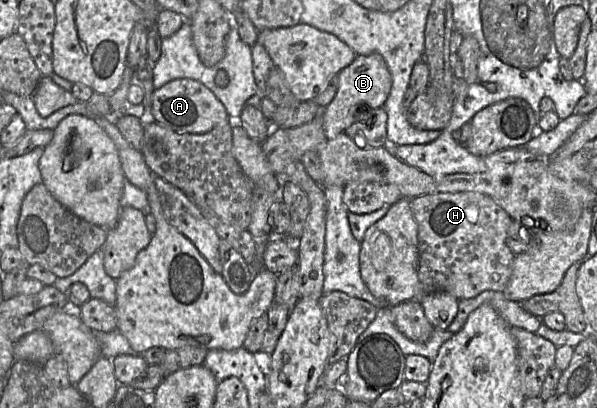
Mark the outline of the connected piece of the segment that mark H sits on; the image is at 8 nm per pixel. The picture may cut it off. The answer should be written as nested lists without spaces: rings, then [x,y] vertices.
[[[457,192],[457,193],[436,193],[426,194],[415,197],[410,200],[410,208],[413,217],[418,226],[418,250],[419,250],[419,265],[418,265],[418,281],[417,281],[417,296],[415,300],[420,302],[420,299],[430,293],[437,291],[445,291],[457,298],[471,299],[484,291],[501,291],[503,292],[510,280],[515,254],[509,249],[506,244],[506,237],[512,219],[506,211],[495,203],[495,201],[478,192]]]

